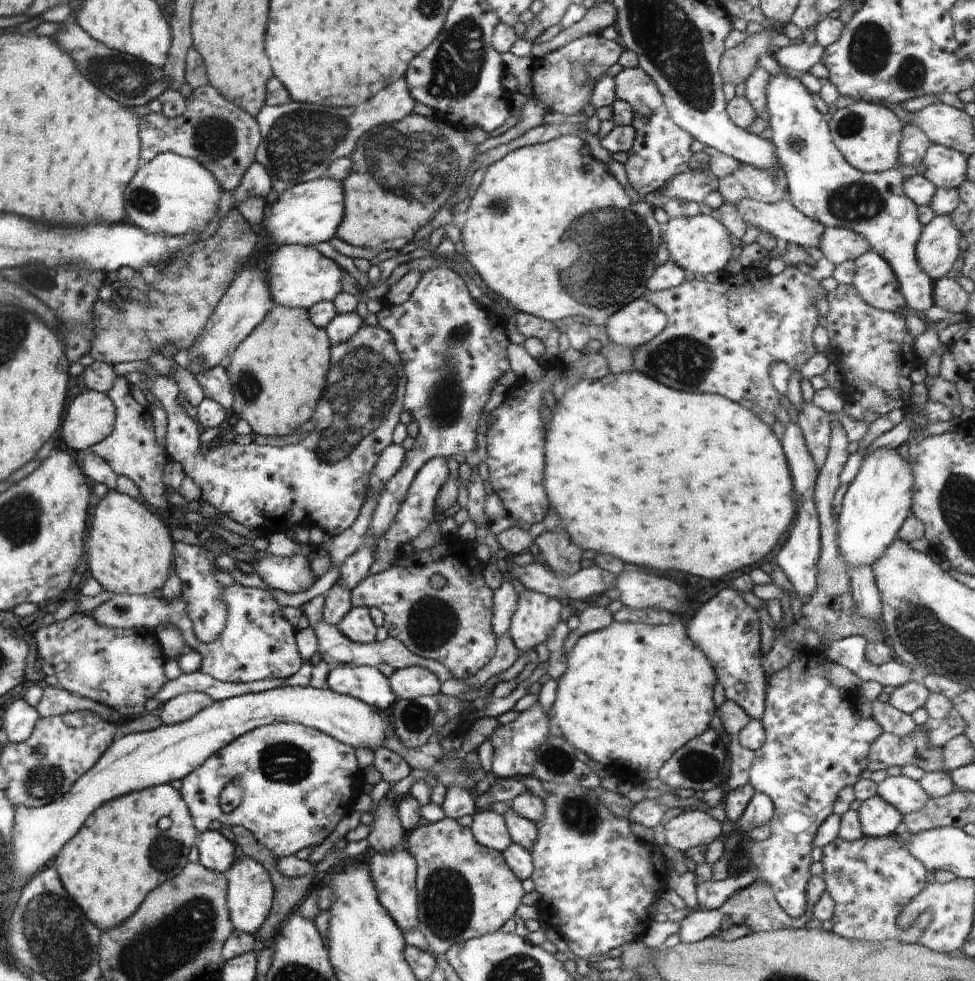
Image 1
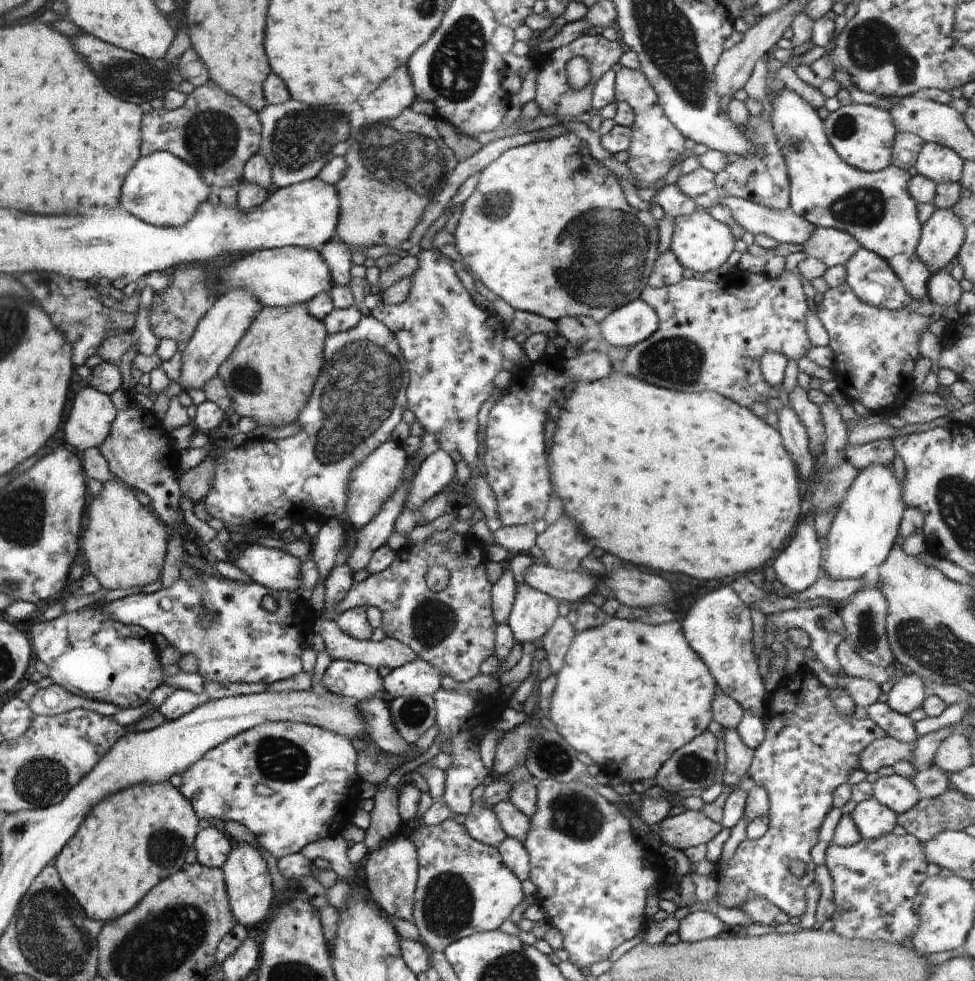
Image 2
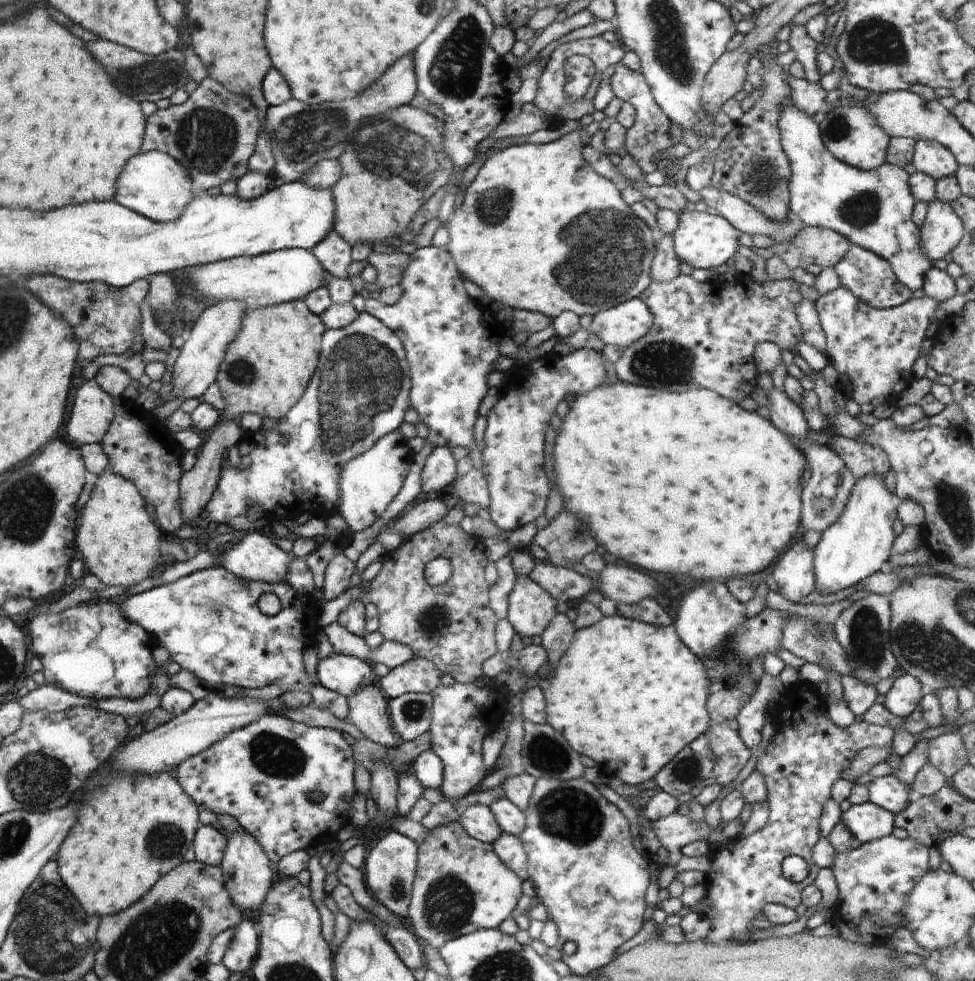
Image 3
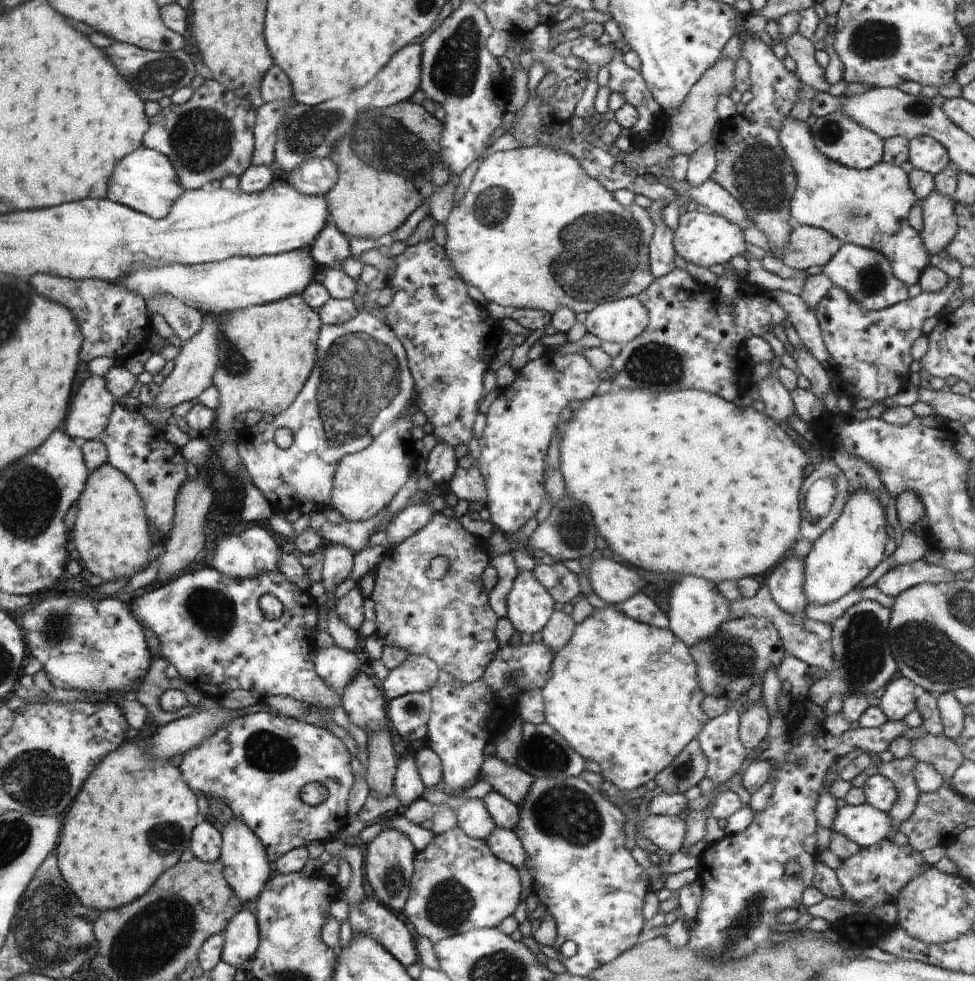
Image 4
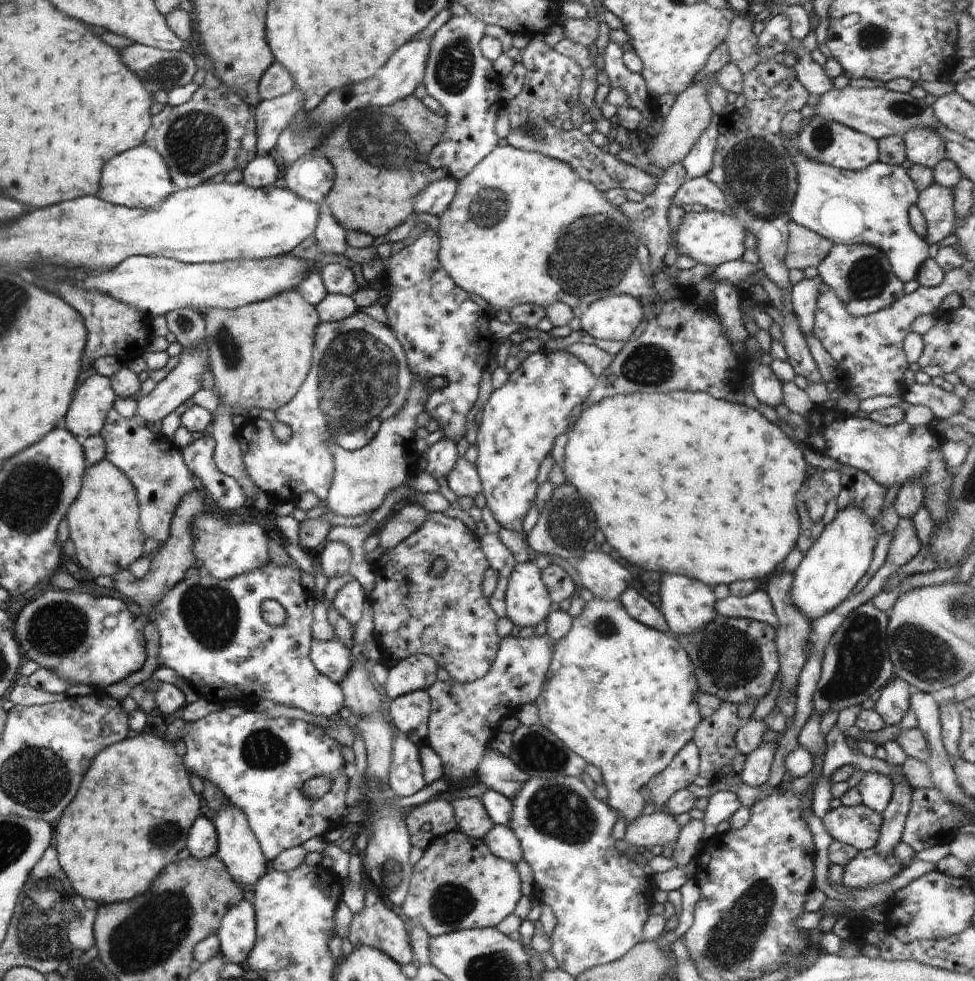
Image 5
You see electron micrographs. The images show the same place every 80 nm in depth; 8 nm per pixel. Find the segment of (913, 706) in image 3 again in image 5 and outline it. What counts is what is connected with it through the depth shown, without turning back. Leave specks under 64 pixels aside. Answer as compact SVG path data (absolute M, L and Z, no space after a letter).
M893 678L881 689L880 698L876 702L876 712L880 714L885 725L899 724L910 709L910 686L900 680Z

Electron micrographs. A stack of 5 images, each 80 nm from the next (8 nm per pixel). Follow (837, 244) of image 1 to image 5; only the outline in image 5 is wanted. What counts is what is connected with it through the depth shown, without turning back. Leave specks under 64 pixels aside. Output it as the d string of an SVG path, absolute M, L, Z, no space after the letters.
M788 222L788 245L784 263L790 269L804 271L808 267L818 267L822 260L830 254L834 243L824 236L802 228L794 222Z

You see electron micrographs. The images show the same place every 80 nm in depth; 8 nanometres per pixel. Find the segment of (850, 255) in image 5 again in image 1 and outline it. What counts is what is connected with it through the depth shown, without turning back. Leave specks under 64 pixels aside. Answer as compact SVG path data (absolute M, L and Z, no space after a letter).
M871 250L858 256L854 272L852 286L869 306L890 313L908 308L894 270L876 252Z

